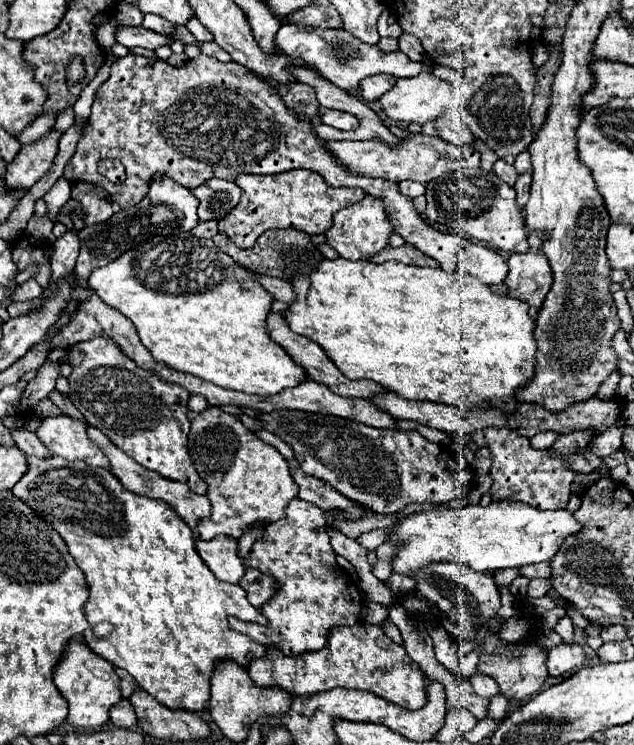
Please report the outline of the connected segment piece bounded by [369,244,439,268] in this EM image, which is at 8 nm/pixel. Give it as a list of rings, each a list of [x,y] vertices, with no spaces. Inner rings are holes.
[[[403,244],[399,248],[383,248],[383,252],[377,252],[373,258],[369,258],[371,262],[375,264],[383,264],[383,262],[403,262],[403,264],[413,264],[413,266],[429,266],[429,268],[435,268],[439,266],[437,260],[425,256],[421,250],[417,250],[415,246],[411,244]]]

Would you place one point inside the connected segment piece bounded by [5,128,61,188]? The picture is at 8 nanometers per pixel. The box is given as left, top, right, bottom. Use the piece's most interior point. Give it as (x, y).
(33, 162)

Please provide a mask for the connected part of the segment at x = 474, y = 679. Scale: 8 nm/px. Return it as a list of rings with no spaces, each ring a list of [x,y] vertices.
[[[473,674],[473,676],[469,678],[469,682],[471,682],[473,692],[479,694],[479,696],[483,696],[483,698],[491,698],[491,696],[499,694],[499,686],[495,684],[495,680],[491,680],[491,678],[485,676],[485,674]]]

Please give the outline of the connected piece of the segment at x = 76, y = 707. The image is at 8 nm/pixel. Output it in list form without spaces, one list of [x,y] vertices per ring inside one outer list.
[[[73,638],[65,648],[61,660],[55,666],[53,682],[69,702],[67,722],[77,728],[101,728],[109,722],[109,708],[121,700],[119,676],[115,674],[115,668],[107,660],[95,656],[79,638]]]

